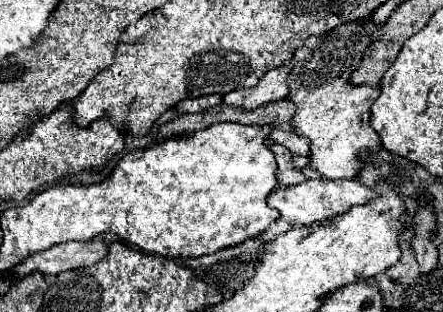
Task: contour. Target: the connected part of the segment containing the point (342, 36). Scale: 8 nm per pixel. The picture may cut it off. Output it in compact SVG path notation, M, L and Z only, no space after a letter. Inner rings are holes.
M367 19L365 23L347 23L331 29L329 33L321 37L309 37L303 47L299 47L293 53L291 59L291 73L287 75L289 85L289 101L295 105L293 115L293 133L307 137L311 141L311 155L309 155L309 167L315 169L325 179L355 179L363 167L363 153L377 153L381 149L381 139L371 129L371 105L379 97L379 87L371 85L351 85L349 77L357 69L365 47L371 41L377 41L383 35L379 27Z

